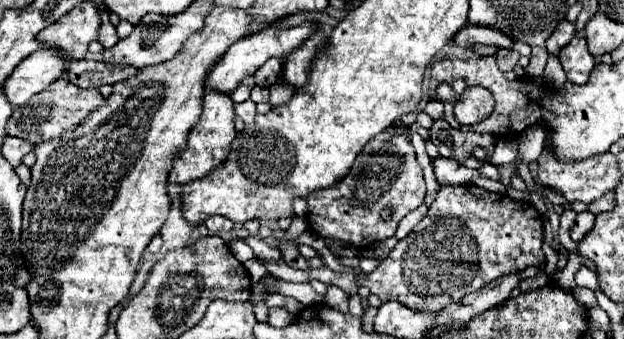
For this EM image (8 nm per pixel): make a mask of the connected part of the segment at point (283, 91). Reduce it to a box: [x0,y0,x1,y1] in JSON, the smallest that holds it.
[269,81,295,107]

